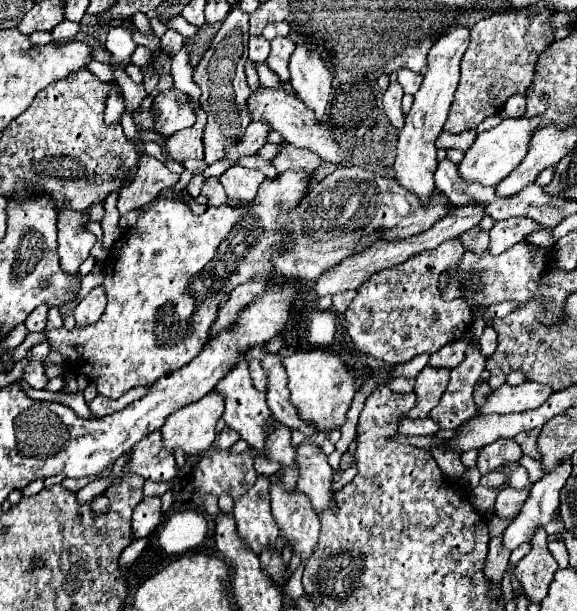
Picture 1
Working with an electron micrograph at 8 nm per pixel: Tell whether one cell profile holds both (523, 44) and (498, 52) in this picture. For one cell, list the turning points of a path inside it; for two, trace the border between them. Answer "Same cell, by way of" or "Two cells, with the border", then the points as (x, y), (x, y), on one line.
Same cell, by way of (511, 51)

